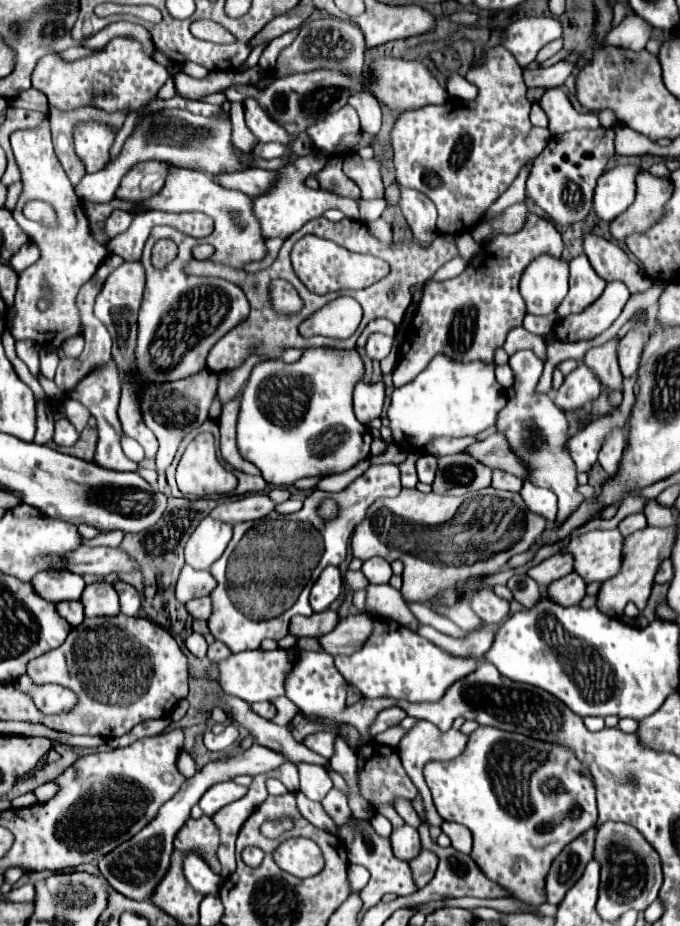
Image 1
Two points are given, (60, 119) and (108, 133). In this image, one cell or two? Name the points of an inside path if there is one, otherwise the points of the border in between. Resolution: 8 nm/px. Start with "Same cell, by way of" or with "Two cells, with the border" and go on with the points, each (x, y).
Two cells, with the border (75, 152), (74, 127), (76, 123), (96, 121), (97, 123), (108, 123), (108, 125), (112, 125), (115, 129), (119, 129)

